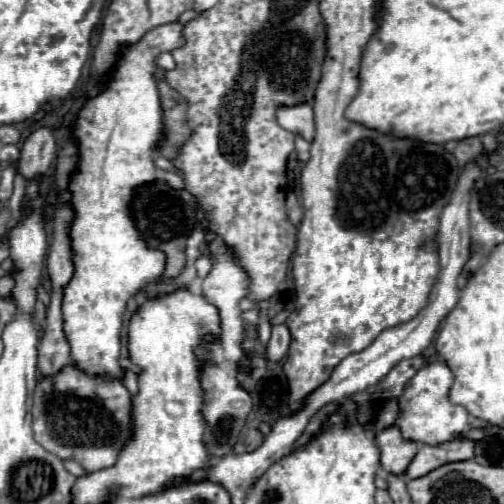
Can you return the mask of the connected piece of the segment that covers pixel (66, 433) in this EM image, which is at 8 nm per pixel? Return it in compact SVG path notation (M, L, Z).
M69 364L57 376L39 378L33 396L33 430L35 440L61 460L71 458L87 472L109 468L133 436L131 394L121 382L107 382Z

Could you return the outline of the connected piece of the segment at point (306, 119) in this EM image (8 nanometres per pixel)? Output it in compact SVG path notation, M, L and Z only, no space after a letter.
M299 104L293 108L279 108L277 122L281 128L313 142L315 138L315 124L313 124L313 108L309 104Z

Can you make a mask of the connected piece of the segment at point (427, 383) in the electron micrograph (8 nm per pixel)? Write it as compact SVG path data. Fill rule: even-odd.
M441 360L425 364L411 378L411 382L407 382L407 386L403 388L403 394L399 398L399 416L395 422L405 440L423 442L423 444L443 444L443 442L455 440L457 436L461 436L471 428L493 426L469 414L463 406L451 404L451 400L449 400L451 384L453 384L453 372Z

